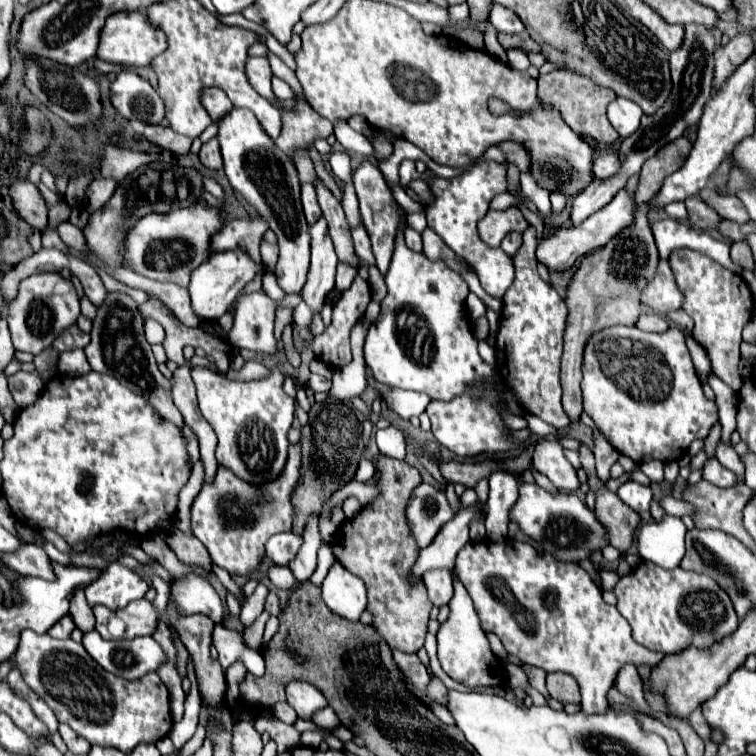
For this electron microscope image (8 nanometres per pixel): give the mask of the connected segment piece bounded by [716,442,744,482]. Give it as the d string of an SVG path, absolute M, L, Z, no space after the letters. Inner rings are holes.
M720 442L718 448L716 448L716 458L718 458L726 468L734 470L736 476L738 476L738 480L744 482L744 464L742 464L740 456L732 450L732 446L724 446L724 444Z

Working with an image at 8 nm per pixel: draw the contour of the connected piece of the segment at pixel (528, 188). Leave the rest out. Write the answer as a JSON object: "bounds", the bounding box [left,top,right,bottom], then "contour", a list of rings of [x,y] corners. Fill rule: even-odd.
{"bounds":[520,172,551,217],"contour":[[[529,172],[520,174],[520,184],[523,194],[530,199],[545,217],[551,214],[550,193],[540,188]]]}

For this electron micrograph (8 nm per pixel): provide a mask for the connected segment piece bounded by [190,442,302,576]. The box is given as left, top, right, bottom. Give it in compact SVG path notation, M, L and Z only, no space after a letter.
M300 442L288 448L288 462L282 474L262 486L246 482L232 474L226 466L218 466L218 472L212 482L204 482L200 494L192 502L192 534L208 548L210 558L216 566L228 570L232 576L244 576L254 572L266 552L264 544L270 536L278 532L290 532L296 518L292 506L292 494L300 480L300 462L302 450Z

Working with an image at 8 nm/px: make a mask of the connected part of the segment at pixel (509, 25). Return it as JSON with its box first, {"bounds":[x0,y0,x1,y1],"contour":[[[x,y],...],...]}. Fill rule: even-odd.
{"bounds":[490,4,524,34],"contour":[[[494,4],[490,10],[490,22],[494,24],[494,28],[498,32],[506,32],[506,34],[520,34],[524,30],[522,20],[506,6],[502,4]]]}

